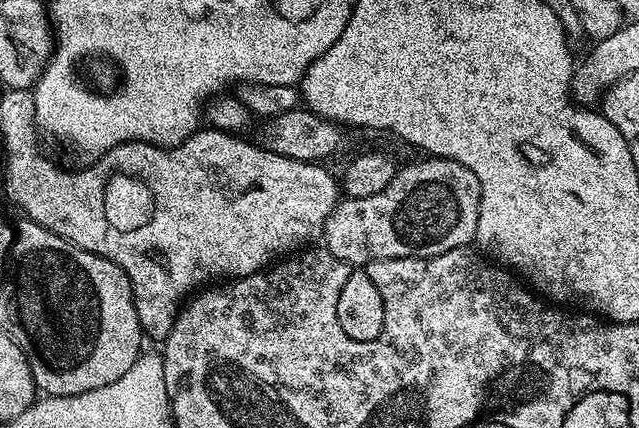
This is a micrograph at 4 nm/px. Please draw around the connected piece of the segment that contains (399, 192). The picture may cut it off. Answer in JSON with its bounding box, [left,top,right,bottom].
[324,156,481,268]

